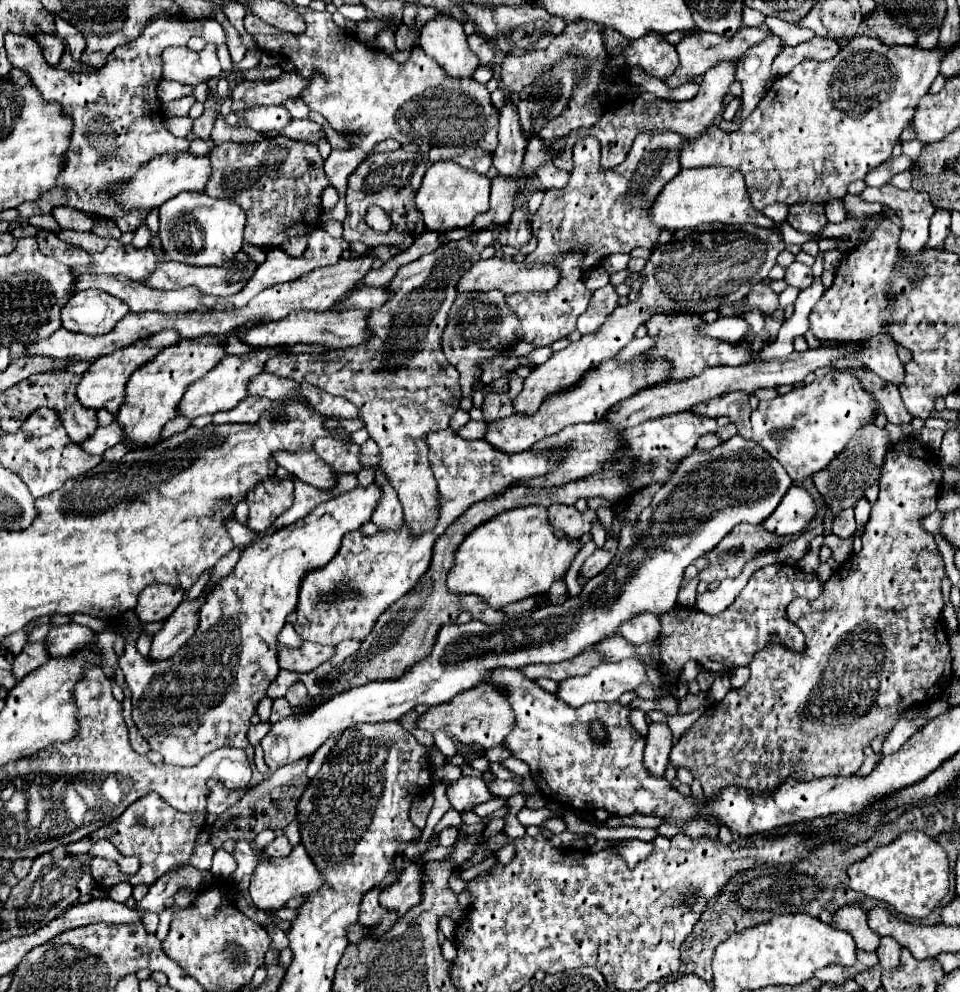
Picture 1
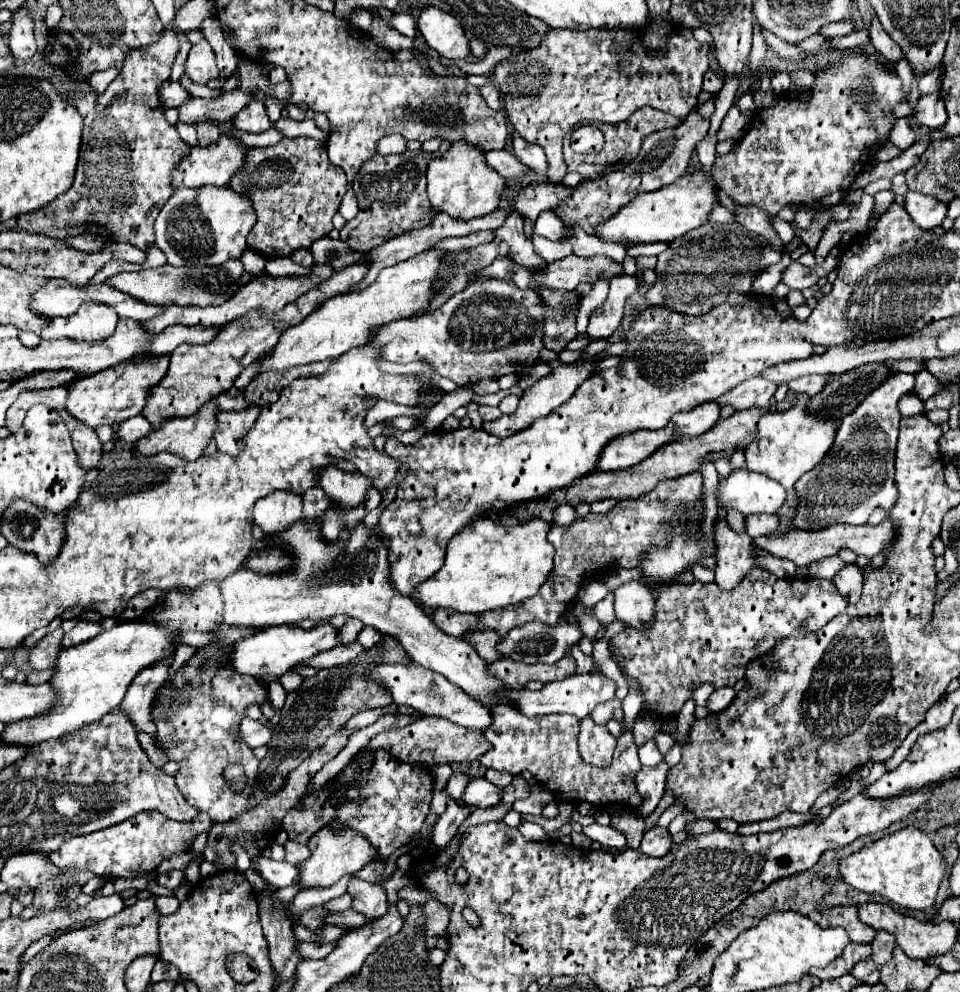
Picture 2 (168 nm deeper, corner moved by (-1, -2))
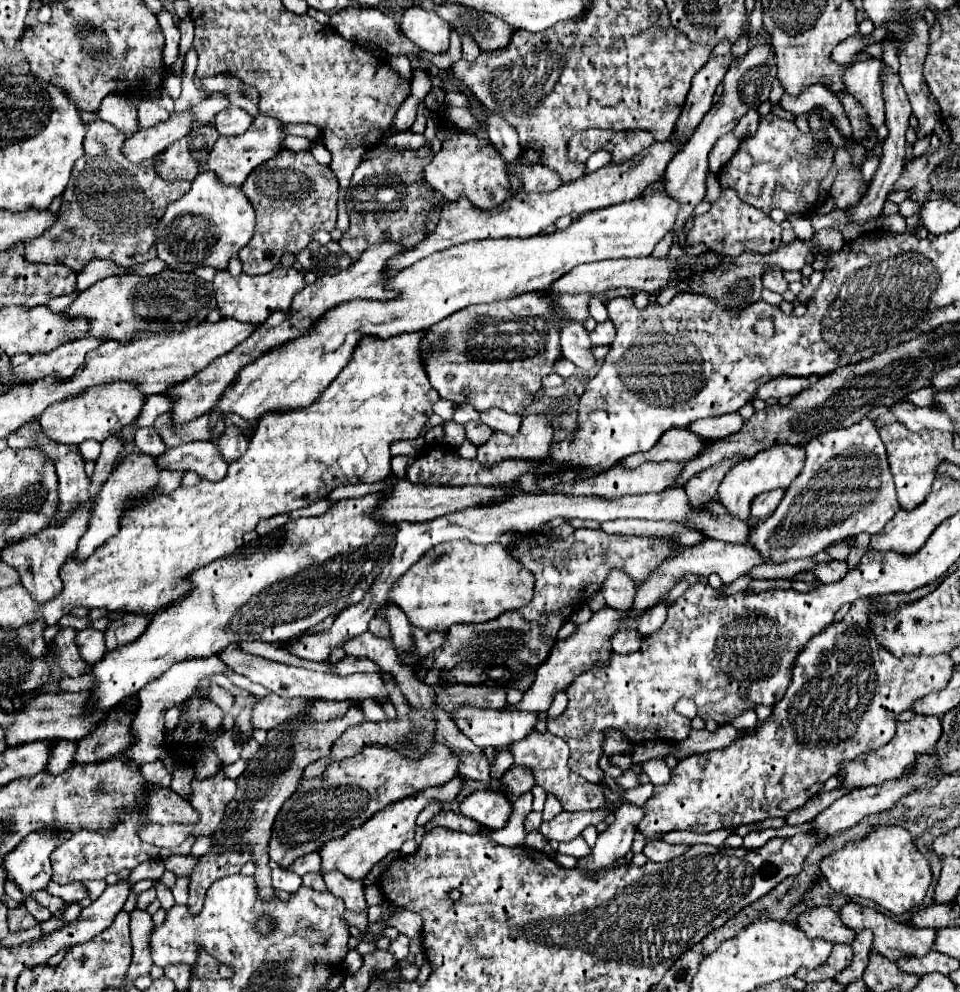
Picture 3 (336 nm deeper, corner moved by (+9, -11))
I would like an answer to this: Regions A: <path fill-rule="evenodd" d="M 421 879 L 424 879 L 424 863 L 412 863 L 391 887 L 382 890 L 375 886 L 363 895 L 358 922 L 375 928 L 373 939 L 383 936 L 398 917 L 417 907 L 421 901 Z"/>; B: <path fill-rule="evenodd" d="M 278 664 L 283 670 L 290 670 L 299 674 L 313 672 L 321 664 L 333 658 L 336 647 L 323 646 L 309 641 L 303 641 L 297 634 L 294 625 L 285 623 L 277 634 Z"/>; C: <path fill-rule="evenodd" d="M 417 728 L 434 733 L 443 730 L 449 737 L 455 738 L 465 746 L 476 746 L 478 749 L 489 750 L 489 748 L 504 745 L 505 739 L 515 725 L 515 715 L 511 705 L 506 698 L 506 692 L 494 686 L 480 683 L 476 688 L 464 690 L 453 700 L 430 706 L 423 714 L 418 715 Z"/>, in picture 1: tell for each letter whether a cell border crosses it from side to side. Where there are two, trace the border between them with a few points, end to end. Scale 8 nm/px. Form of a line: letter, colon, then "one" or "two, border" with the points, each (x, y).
A: two, border (382, 890), (378, 895), (378, 902), (397, 917)
B: two, border (304, 643), (298, 647), (281, 646), (279, 648)
C: one

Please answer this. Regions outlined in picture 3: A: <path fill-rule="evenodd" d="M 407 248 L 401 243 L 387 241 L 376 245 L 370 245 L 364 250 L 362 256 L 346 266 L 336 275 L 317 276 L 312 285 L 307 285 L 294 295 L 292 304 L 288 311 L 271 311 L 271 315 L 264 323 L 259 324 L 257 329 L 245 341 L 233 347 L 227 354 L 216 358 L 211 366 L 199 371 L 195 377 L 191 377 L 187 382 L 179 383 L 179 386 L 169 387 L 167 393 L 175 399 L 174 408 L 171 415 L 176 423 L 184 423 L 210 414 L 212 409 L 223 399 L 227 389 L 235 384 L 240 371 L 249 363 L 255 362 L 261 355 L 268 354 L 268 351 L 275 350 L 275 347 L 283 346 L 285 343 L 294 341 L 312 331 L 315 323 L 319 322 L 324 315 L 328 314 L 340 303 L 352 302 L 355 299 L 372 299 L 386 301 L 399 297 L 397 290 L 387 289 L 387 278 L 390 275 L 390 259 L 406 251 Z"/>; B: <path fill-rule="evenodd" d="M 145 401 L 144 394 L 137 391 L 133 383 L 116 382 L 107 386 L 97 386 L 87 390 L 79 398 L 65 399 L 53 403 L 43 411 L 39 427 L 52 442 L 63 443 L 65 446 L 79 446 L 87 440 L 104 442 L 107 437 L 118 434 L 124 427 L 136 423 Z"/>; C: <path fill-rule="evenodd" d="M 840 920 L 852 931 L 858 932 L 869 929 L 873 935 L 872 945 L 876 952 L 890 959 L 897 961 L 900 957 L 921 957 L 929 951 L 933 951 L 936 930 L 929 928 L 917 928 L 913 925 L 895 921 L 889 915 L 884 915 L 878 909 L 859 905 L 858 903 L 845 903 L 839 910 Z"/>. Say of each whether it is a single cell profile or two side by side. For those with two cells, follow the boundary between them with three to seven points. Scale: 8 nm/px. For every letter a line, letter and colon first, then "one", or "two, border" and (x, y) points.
A: one
B: one
C: one

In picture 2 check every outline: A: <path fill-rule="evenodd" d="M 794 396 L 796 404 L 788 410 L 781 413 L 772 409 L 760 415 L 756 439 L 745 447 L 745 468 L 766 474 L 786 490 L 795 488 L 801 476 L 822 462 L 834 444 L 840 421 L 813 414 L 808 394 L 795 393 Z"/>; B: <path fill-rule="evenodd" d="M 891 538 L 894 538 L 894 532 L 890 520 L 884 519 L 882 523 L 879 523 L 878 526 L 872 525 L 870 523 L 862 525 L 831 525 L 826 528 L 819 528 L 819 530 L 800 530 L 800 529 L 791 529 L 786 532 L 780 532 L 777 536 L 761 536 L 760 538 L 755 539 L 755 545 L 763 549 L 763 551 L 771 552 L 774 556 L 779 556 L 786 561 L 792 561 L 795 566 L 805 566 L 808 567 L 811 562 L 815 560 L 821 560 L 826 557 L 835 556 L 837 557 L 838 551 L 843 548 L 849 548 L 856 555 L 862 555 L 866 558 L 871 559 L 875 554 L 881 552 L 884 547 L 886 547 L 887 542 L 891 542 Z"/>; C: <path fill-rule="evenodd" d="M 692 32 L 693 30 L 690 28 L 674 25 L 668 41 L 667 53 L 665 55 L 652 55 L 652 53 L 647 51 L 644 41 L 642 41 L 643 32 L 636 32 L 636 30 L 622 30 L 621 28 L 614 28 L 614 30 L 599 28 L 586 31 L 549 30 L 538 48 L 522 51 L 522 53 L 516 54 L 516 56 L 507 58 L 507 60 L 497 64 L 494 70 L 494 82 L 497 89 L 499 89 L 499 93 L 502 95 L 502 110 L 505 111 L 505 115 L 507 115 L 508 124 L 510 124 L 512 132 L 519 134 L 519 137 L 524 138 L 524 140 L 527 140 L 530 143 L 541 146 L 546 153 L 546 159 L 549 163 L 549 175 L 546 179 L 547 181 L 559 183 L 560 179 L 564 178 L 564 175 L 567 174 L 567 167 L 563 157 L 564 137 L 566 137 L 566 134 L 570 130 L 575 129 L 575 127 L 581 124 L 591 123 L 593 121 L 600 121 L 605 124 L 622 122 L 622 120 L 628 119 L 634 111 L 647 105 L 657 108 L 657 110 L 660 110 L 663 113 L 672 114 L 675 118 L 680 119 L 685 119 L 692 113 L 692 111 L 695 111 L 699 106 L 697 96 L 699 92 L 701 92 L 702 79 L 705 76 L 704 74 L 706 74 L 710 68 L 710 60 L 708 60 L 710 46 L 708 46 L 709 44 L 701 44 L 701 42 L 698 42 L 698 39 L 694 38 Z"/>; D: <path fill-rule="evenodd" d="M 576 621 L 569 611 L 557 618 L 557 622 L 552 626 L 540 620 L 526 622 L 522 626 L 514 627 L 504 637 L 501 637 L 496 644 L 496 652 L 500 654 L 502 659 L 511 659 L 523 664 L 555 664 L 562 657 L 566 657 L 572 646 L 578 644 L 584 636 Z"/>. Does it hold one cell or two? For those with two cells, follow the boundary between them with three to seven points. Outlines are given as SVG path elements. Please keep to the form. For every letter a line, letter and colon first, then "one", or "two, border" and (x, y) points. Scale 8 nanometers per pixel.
A: one
B: one
C: one
D: one

